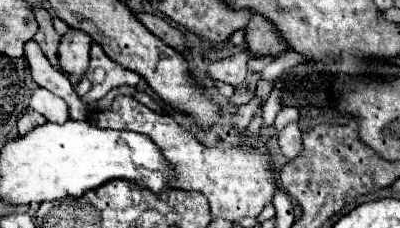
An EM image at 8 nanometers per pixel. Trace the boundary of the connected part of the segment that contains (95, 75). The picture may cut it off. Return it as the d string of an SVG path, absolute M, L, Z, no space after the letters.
M92 43L90 49L90 67L86 69L86 77L92 83L90 93L86 95L84 103L92 103L102 99L110 89L120 85L138 85L142 79L138 73L114 63L98 43Z

